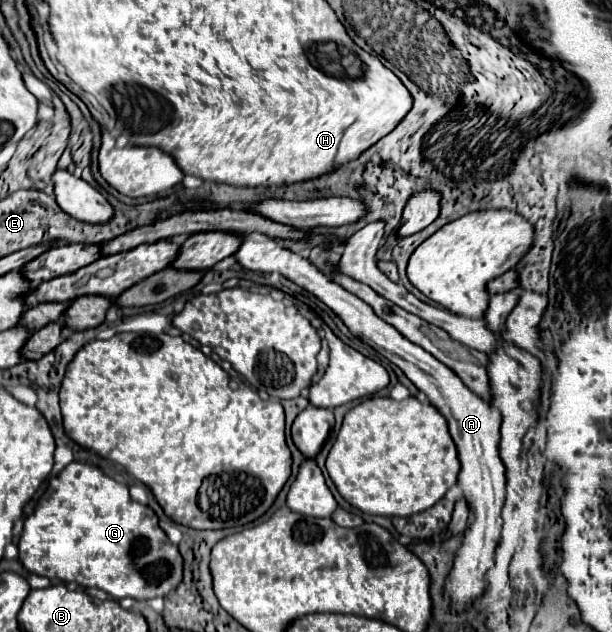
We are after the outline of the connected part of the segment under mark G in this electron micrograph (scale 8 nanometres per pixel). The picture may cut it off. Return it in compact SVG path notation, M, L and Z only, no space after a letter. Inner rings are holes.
M79 461L69 463L59 475L49 479L33 515L23 525L19 561L29 573L97 587L115 599L165 597L179 585L183 573L181 553L169 543L157 523L157 515L147 505L133 501L125 485L107 477L101 469ZM159 559L171 559L171 575L169 567L159 563Z

